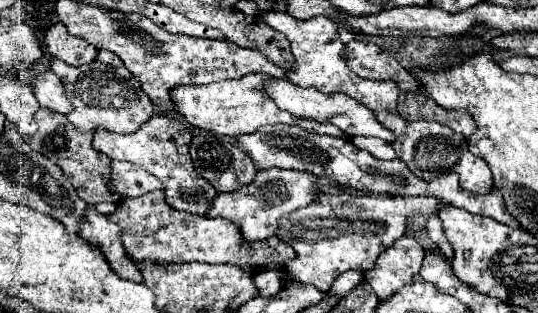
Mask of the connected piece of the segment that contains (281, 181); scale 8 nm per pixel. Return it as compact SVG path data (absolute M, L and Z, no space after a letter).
M271 168L271 170L257 172L255 182L241 186L239 190L219 194L213 200L213 208L207 212L207 216L227 218L239 224L243 238L247 242L257 242L257 240L267 240L277 232L279 218L283 218L283 214L291 214L293 210L309 206L311 202L315 202L317 196L319 196L317 176L309 172L299 172L299 170Z

